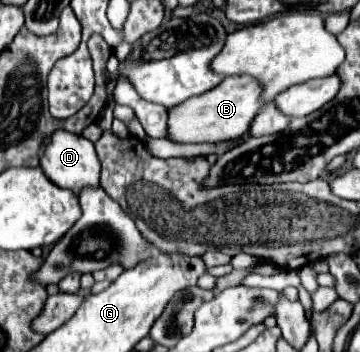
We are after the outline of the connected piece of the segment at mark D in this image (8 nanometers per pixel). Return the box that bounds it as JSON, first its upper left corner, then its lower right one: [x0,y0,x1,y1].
[41,131,101,197]

